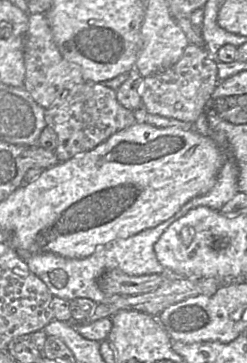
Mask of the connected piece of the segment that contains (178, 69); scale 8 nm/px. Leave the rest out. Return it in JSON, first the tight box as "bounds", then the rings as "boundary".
{"bounds":[142,44,219,122],"boundary":[[[188,44],[181,58],[172,66],[144,77],[142,103],[149,114],[195,122],[219,83],[218,60],[204,46]]]}

